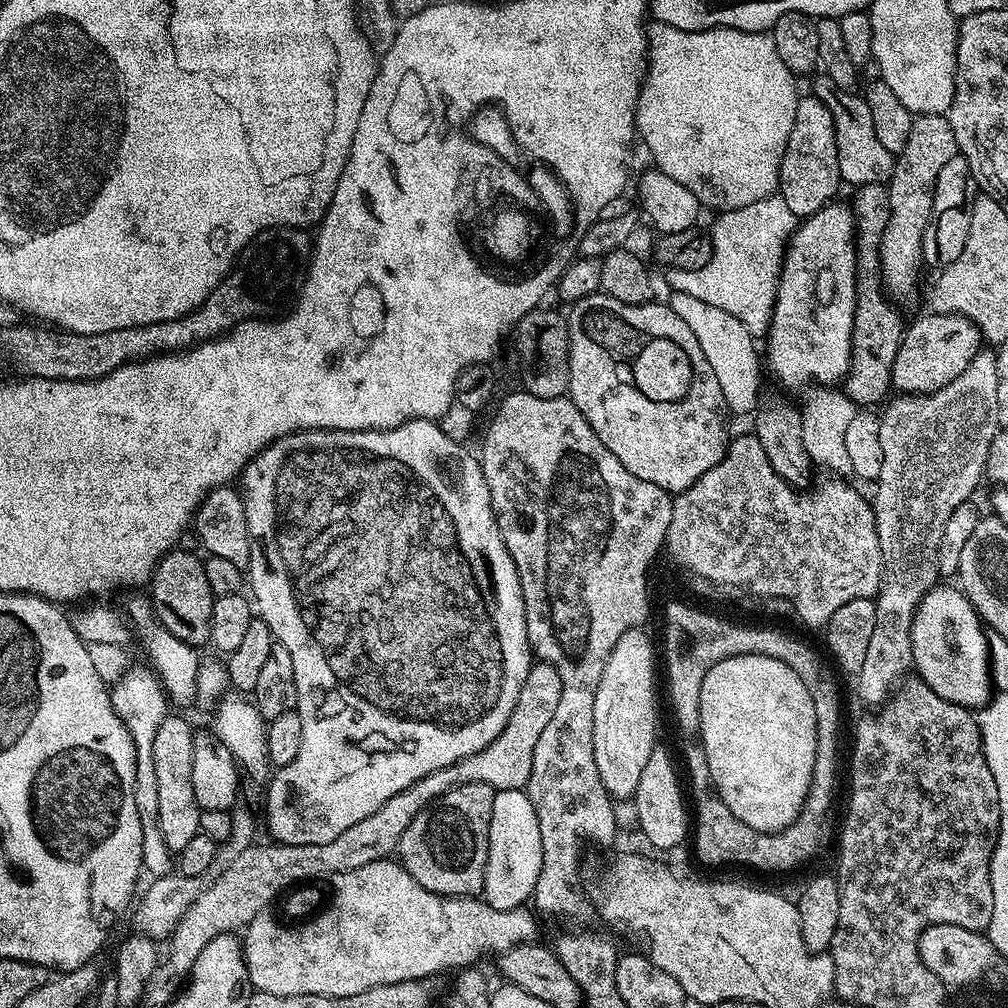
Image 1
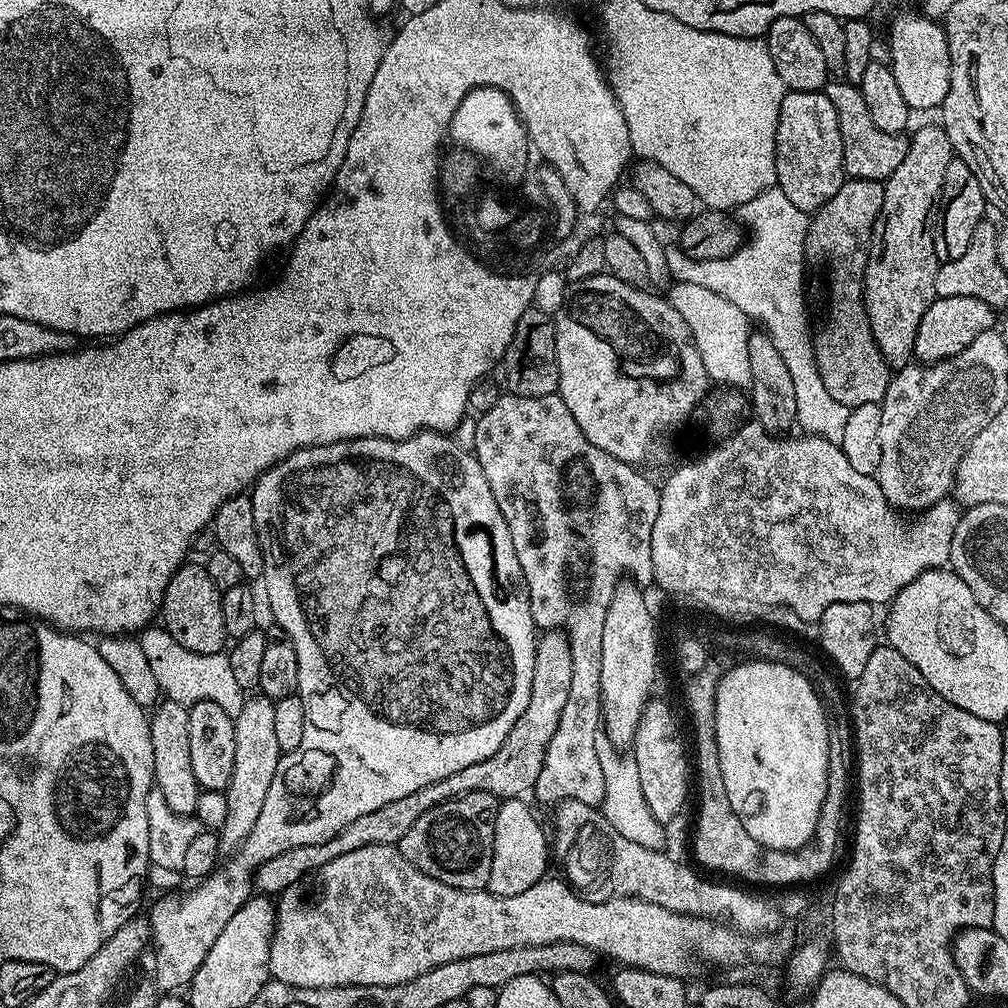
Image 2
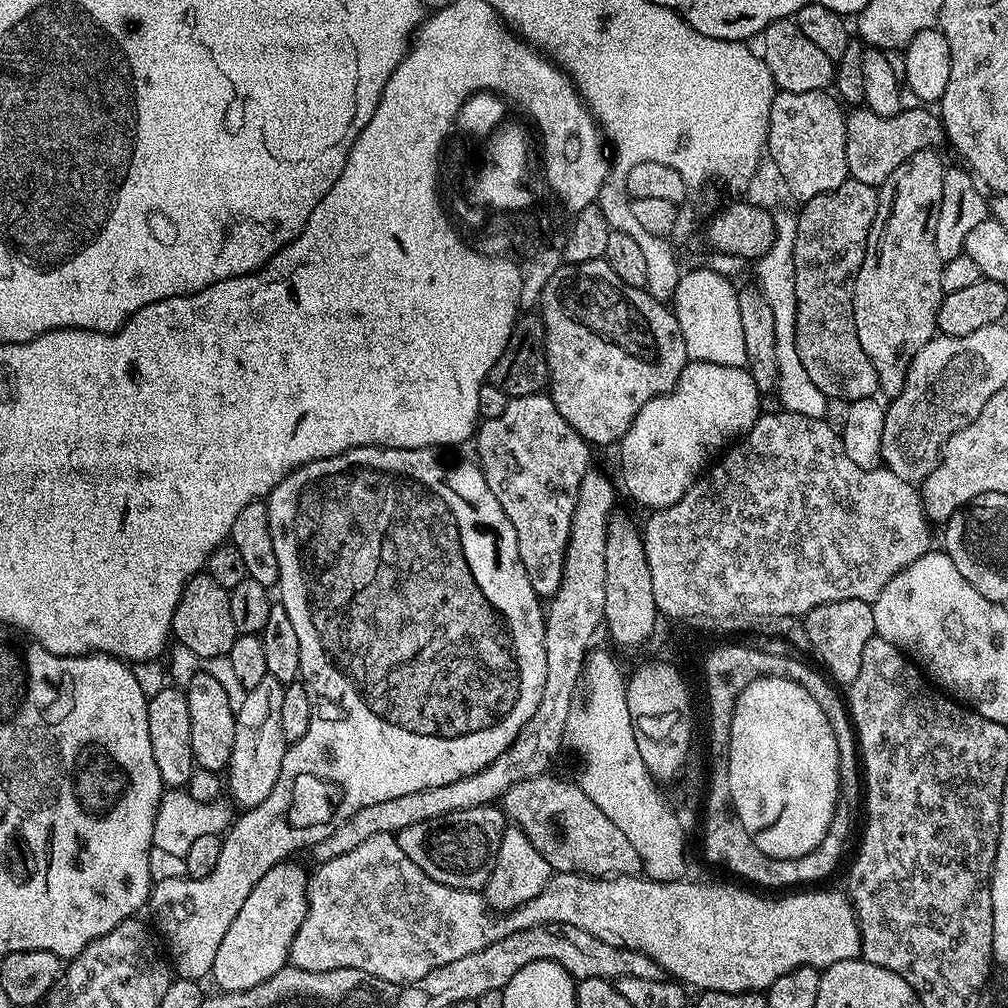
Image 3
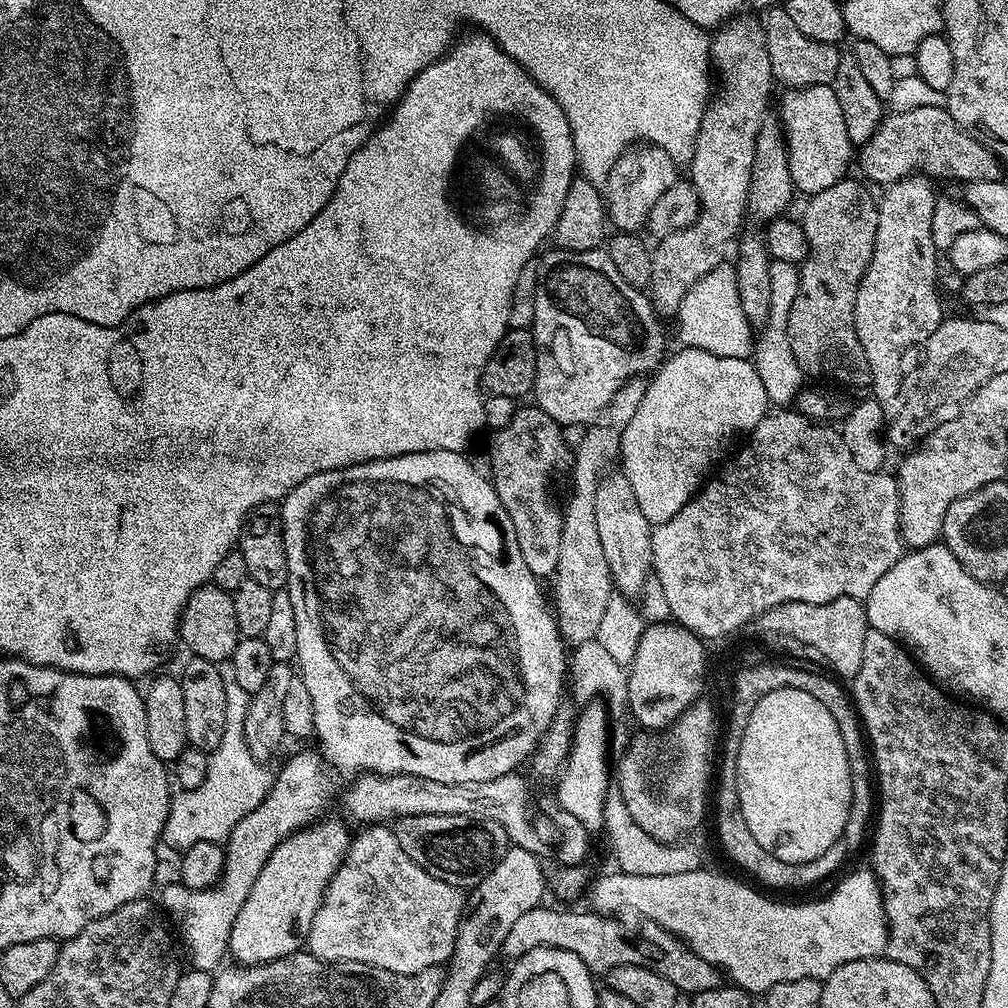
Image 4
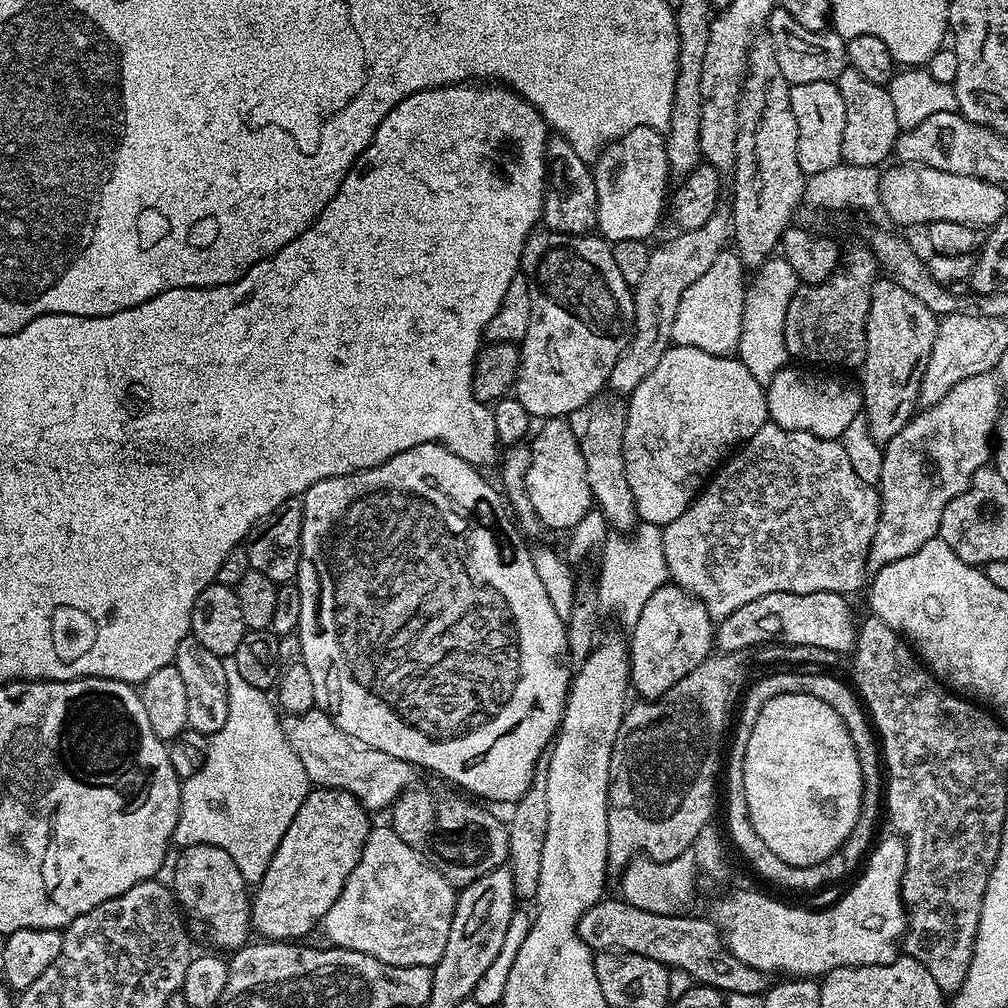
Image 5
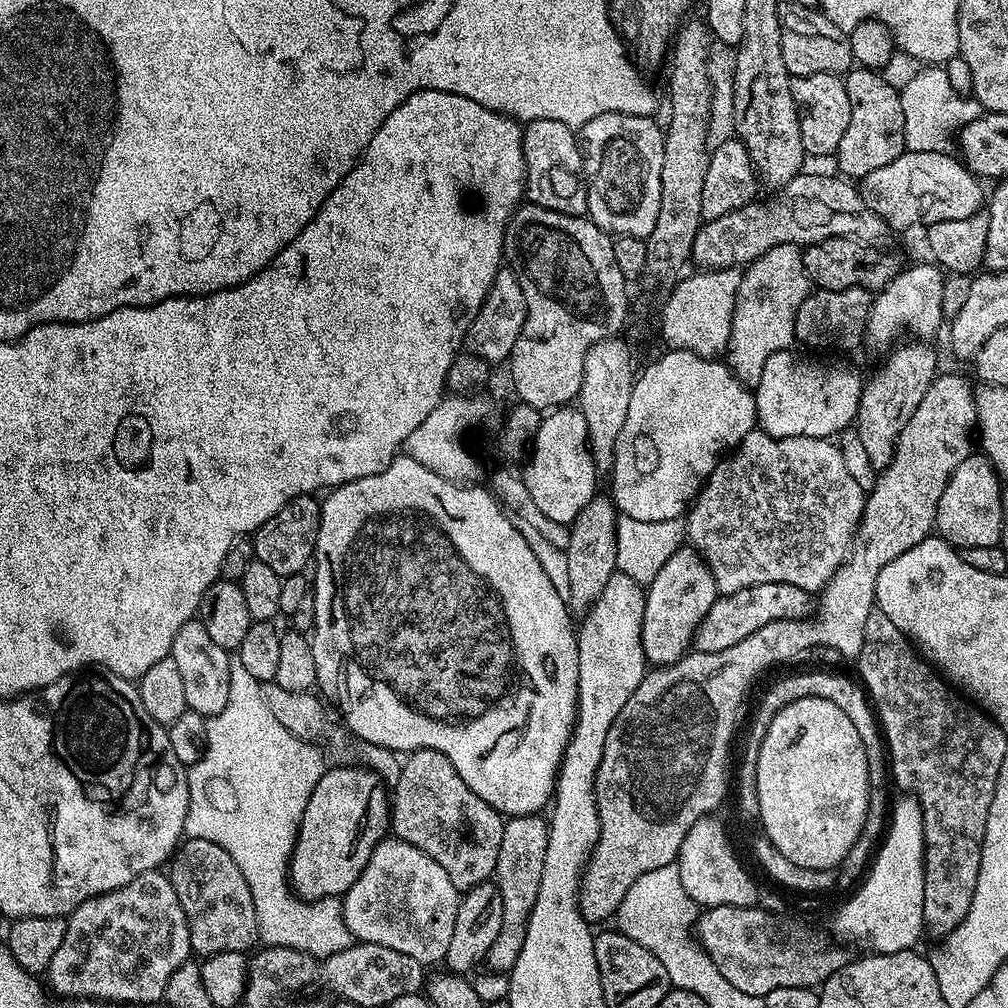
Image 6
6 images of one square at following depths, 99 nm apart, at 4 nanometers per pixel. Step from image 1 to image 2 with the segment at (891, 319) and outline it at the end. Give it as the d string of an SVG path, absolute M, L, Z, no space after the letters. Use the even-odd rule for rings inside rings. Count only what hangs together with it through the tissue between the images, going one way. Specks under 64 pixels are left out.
M845 179L838 194L809 219L804 243L805 261L824 264L828 271L828 313L820 333L814 336L818 375L826 391L850 410L880 404L894 375L882 350L878 350L878 342L874 342L864 309L867 243L882 210L883 197L884 186L879 180Z

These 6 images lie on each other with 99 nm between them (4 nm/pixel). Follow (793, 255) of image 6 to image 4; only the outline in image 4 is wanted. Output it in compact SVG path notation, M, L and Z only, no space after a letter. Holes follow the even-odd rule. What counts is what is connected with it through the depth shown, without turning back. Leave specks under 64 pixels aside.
M773 260L770 266L770 318L766 327L759 333L758 343L754 348L754 363L763 385L766 386L769 401L776 406L791 405L806 383L803 370L798 366L798 362L794 362L794 350L790 350L788 333L790 306L794 306L799 281L800 269L797 265Z

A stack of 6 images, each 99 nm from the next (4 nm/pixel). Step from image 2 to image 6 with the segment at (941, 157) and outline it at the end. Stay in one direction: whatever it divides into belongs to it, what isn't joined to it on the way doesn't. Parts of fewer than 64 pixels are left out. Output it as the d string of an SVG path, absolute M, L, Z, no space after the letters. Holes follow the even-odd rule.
M900 342L887 353L884 365L873 374L867 377L866 383L860 389L860 401L854 427L858 439L866 454L870 457L870 466L878 470L886 469L894 458L894 450L898 438L902 434L902 426L910 422L914 410L918 410L918 402L930 390L932 381L938 375L936 369L936 352L928 342L912 342L916 344L904 344Z

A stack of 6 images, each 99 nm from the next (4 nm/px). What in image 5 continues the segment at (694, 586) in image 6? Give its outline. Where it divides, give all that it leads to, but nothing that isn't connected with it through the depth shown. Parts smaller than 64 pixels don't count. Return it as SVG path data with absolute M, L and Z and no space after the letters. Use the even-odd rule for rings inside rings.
M671 582L664 584L642 606L638 622L630 629L632 641L627 641L630 684L637 697L659 700L690 670L709 659L714 652L714 621L712 615L692 593Z

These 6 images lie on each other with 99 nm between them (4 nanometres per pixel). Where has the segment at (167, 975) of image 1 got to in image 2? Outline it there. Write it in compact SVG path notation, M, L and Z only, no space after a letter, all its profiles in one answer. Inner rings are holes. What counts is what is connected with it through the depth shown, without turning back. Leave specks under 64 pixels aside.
M560 630L545 631L536 642L534 686L530 690L530 702L526 710L522 710L522 718L514 722L514 730L506 734L506 742L502 742L502 746L498 746L490 758L474 762L474 766L466 766L466 770L458 770L450 774L450 778L430 782L430 786L422 786L422 790L414 790L414 794L406 794L406 798L386 802L386 806L378 806L378 810L370 810L370 814L362 814L362 818L354 818L350 826L338 830L338 834L326 842L294 846L278 854L278 858L270 858L255 873L254 880L259 891L264 894L284 892L290 885L326 866L326 862L334 862L334 858L342 858L342 854L350 854L350 850L358 850L362 846L399 845L406 830L410 830L410 826L414 826L414 822L418 822L426 810L434 810L434 806L442 806L442 802L450 802L462 794L489 792L502 802L527 797L527 792L529 795L535 789L542 762L546 758L546 746L550 746L550 738L554 738L554 730L558 730L558 718L562 718L566 698L570 698L570 678L574 678L574 658L570 658L567 635Z

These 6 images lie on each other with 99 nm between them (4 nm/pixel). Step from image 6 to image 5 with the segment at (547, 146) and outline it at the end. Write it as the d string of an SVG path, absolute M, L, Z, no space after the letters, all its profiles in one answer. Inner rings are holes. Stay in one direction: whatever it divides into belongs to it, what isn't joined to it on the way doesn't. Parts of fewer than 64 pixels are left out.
M552 138L548 142L548 179L544 194L542 224L549 232L561 232L567 236L587 236L597 231L596 191L589 161L578 158L563 138Z

